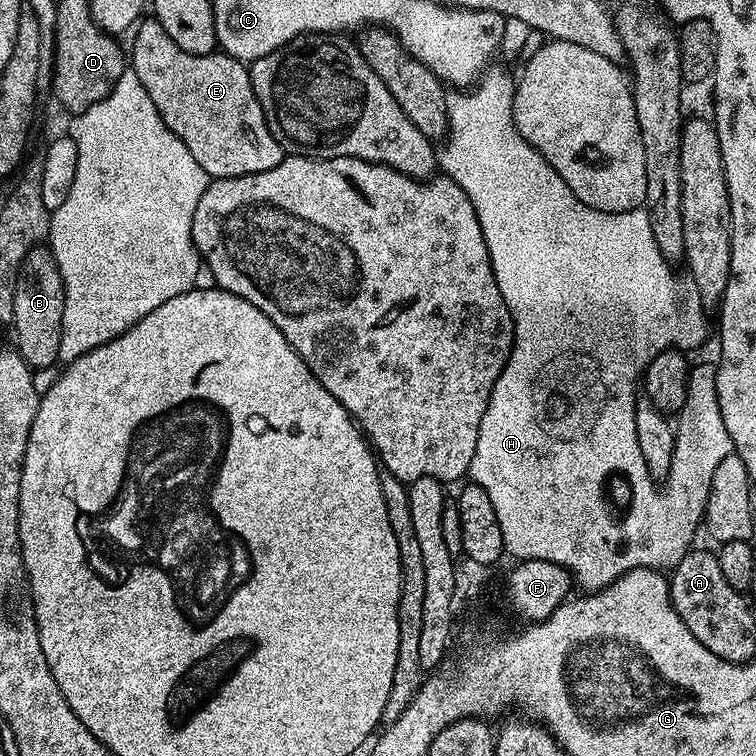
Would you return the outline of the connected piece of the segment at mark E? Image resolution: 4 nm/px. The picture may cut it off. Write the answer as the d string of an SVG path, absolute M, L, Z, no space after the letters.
M155 18L141 19L135 25L135 32L132 52L130 48L130 71L138 74L142 86L146 86L146 94L150 94L154 106L158 106L158 114L162 114L162 122L166 122L166 126L170 126L170 130L186 142L186 150L194 154L194 162L198 162L210 178L258 174L278 166L278 162L284 160L286 153L274 134L270 134L262 106L254 94L251 71L245 61L236 60L223 50L201 56L186 54L186 50L171 40L170 34L162 30Z

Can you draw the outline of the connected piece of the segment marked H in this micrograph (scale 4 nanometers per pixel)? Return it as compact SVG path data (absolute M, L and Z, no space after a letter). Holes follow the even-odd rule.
M493 63L487 69L482 83L475 89L475 92L477 91L476 96L468 96L472 94L465 94L460 90L452 90L447 93L447 143L443 145L443 147L445 146L444 149L442 147L439 149L438 164L443 175L450 177L454 182L458 182L458 186L462 186L462 190L466 190L466 198L470 198L470 202L474 202L474 210L478 214L478 222L482 222L482 234L486 238L486 246L490 250L490 262L494 266L494 278L498 282L498 290L502 290L502 298L506 302L506 306L512 304L510 314L516 312L516 318L513 320L514 338L524 336L524 328L520 328L520 324L524 324L524 320L528 320L528 340L536 340L536 372L532 372L532 360L524 360L524 356L520 356L520 348L514 348L516 349L516 356L510 354L498 382L494 382L490 402L486 406L486 414L482 414L482 422L478 426L478 446L474 450L474 458L468 467L468 476L471 483L482 486L482 490L486 490L486 494L490 497L490 502L494 506L494 514L498 514L498 526L502 526L502 542L504 543L505 553L509 557L511 555L516 556L512 558L517 561L545 560L546 562L554 562L559 568L565 568L566 571L571 572L573 581L579 587L581 584L584 587L581 589L585 593L591 594L599 592L607 584L613 584L619 576L626 574L632 568L671 569L690 551L693 547L692 539L696 536L696 527L698 529L701 527L704 518L704 507L712 489L714 470L718 470L718 462L722 462L722 458L733 455L734 449L730 434L726 434L726 422L722 422L722 410L718 410L717 365L715 363L700 364L697 368L695 365L690 372L690 395L688 401L684 404L682 413L682 419L684 419L682 454L677 455L674 460L676 489L673 490L672 496L663 496L656 489L659 488L657 481L653 480L652 475L648 473L646 460L642 458L642 450L638 447L638 430L634 430L634 410L638 399L637 393L628 396L628 392L620 392L620 384L628 384L628 380L632 380L639 385L648 364L655 358L657 353L652 350L652 324L656 324L656 320L652 320L652 316L650 316L648 322L636 322L636 320L620 322L618 320L618 322L612 324L608 316L600 320L600 312L598 312L600 308L596 306L596 296L594 296L596 294L594 286L596 284L606 284L606 280L608 280L608 284L610 284L610 280L612 280L612 284L632 284L624 276L616 276L618 272L622 274L622 270L604 270L604 268L653 268L650 272L648 270L642 272L642 276L646 274L644 284L654 284L655 281L662 278L661 272L656 270L656 264L652 264L652 248L658 248L658 242L652 244L654 230L648 232L650 218L647 211L644 210L635 212L594 210L590 206L586 206L586 202L582 202L576 197L574 190L570 190L570 186L566 186L566 182L562 182L558 170L554 170L554 166L550 166L550 162L546 162L546 158L542 158L542 154L538 149L530 146L526 142L526 138L522 138L522 134L518 134L518 126L514 122L514 98L516 97L517 81L514 76L511 76L503 68L505 65L499 63ZM475 124L476 144L460 144L467 138L468 128L474 127ZM540 372L560 372L560 376L568 376L568 380L580 380L580 376L584 376L584 380L612 380L612 384L616 384L616 392L588 392L588 388L584 388L584 384L580 384L580 388L564 388L564 380L560 380L560 384L552 384L552 376L540 376ZM612 475L621 476L624 479L625 486L628 487L628 509L621 516L612 509L611 502L604 497L604 483ZM656 544L664 544L664 556L656 556Z

